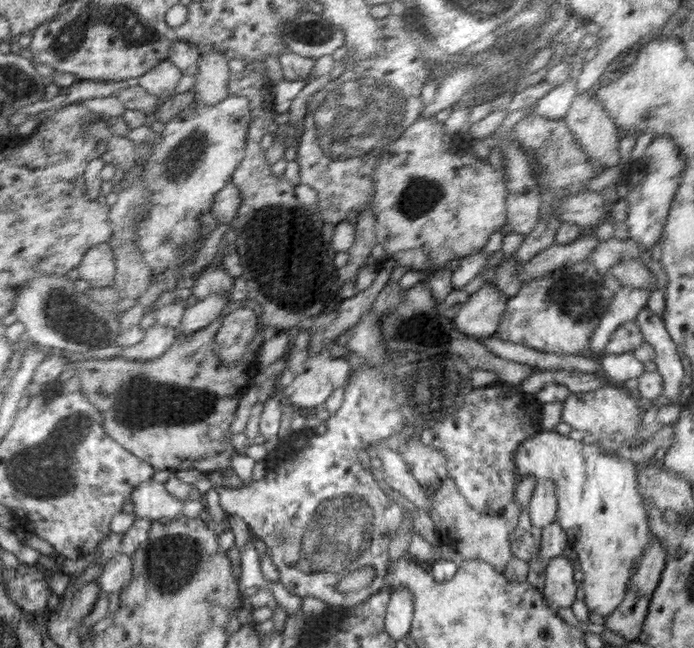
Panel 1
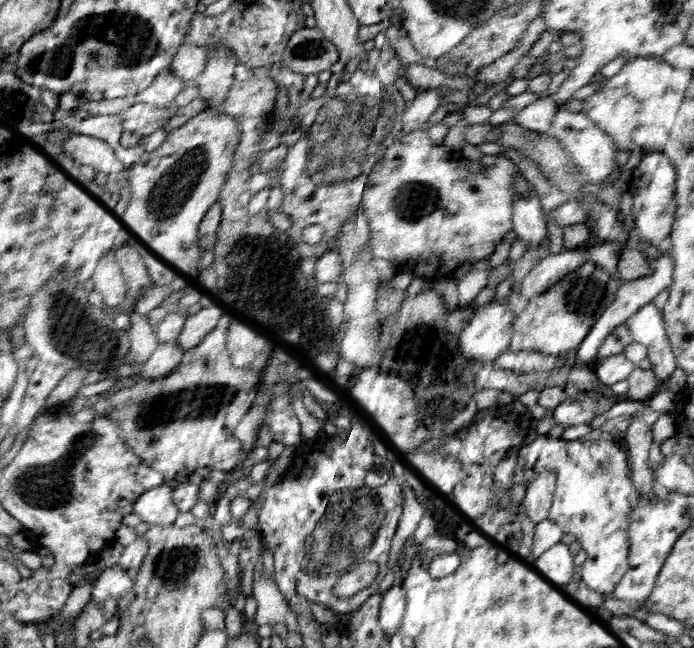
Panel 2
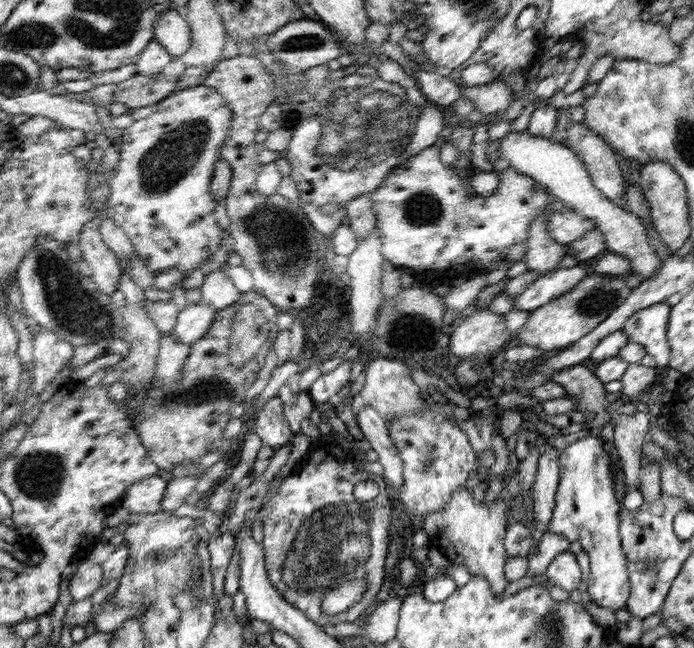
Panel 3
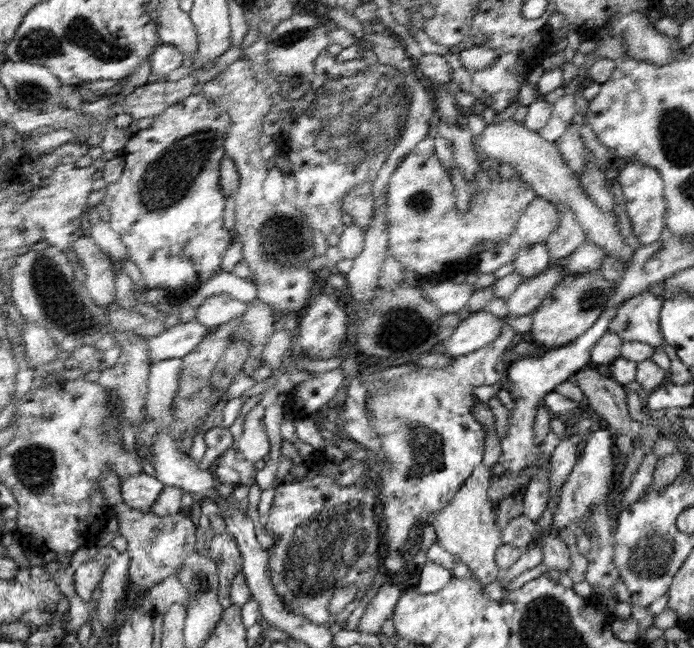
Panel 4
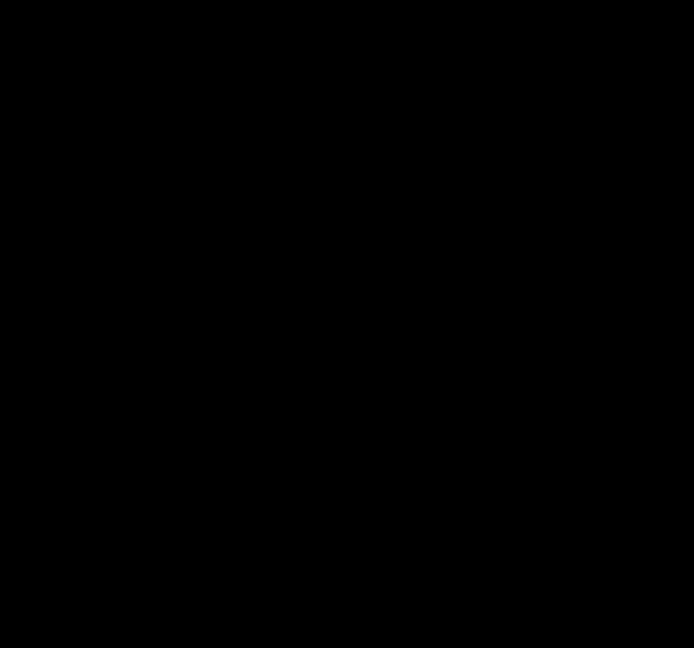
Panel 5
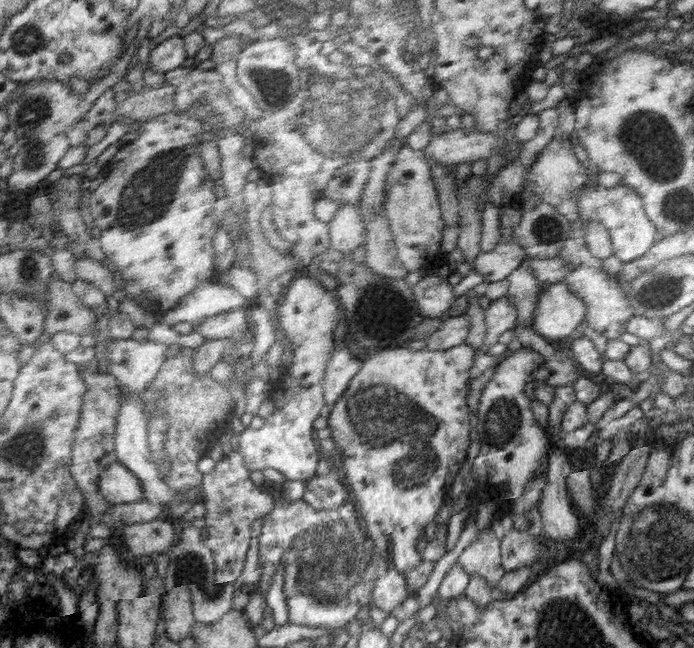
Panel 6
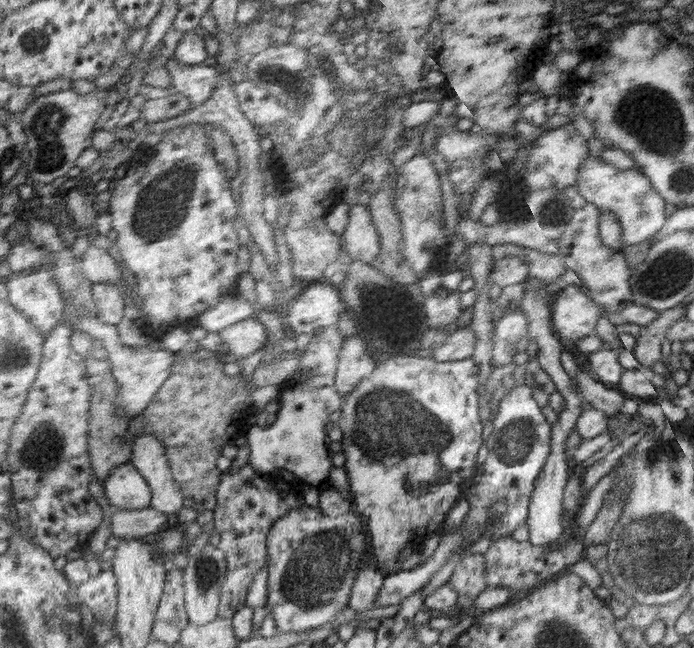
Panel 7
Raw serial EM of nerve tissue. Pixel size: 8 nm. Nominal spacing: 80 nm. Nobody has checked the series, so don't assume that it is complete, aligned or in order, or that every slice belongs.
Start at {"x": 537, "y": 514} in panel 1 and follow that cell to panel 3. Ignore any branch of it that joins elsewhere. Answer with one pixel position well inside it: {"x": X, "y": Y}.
{"x": 544, "y": 492}

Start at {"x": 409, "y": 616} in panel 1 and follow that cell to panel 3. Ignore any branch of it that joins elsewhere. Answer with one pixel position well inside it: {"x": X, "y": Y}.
{"x": 382, "y": 628}

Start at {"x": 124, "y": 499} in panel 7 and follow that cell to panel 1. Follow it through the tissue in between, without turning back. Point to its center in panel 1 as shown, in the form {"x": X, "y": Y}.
{"x": 152, "y": 500}

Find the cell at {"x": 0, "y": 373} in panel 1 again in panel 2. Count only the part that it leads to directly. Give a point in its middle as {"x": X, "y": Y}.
{"x": 2, "y": 373}

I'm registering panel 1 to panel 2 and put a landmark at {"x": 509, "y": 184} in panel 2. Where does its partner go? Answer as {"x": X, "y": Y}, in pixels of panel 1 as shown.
{"x": 510, "y": 180}

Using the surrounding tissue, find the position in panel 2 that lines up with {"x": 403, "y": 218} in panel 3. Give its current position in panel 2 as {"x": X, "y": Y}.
{"x": 397, "y": 210}

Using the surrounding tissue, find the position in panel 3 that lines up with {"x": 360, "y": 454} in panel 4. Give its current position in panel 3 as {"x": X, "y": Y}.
{"x": 365, "y": 453}

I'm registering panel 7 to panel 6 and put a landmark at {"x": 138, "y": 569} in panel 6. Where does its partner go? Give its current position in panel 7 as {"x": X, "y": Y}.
{"x": 159, "y": 575}

